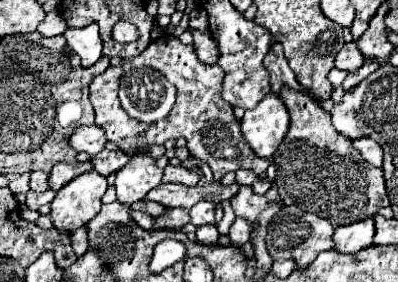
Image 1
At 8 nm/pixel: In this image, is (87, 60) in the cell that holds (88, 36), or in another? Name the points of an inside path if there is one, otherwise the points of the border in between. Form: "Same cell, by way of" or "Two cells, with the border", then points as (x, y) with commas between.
Same cell, by way of (90, 48)

